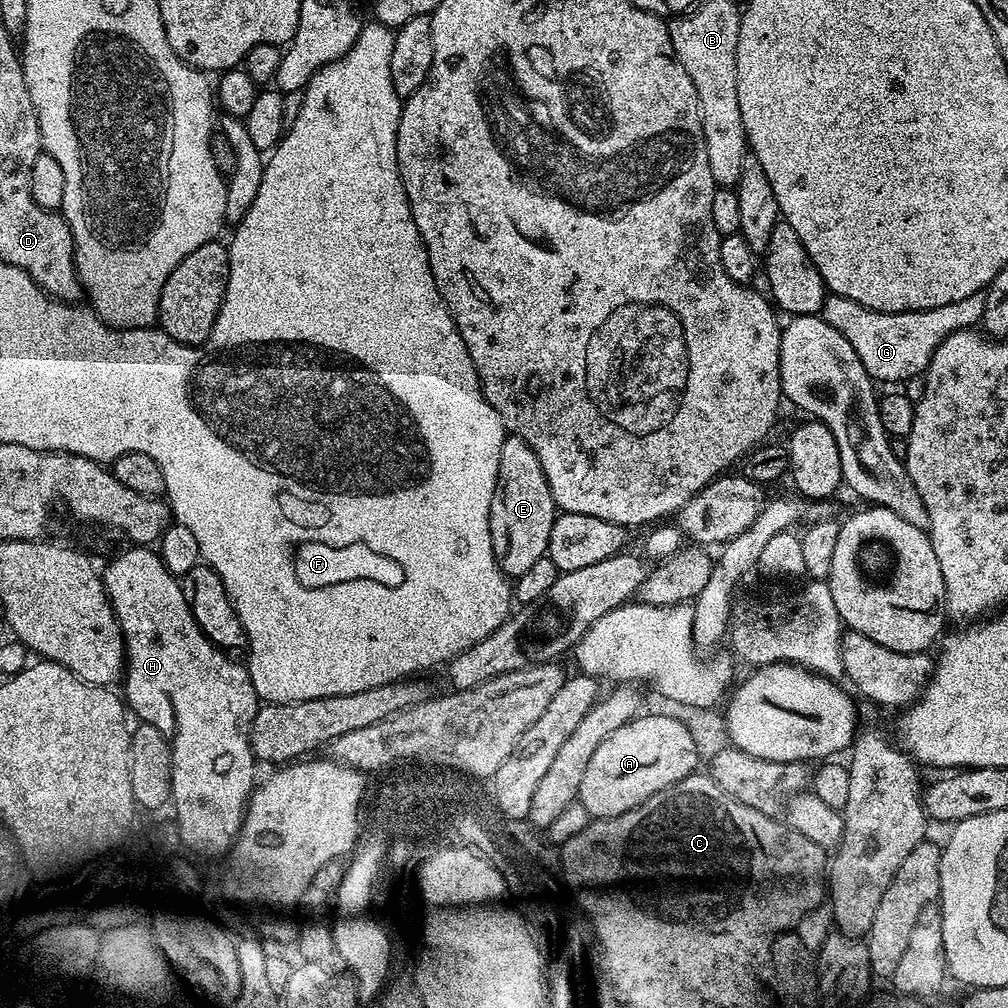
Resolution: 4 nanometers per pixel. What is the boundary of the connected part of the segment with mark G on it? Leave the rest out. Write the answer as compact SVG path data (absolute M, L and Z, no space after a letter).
M984 292L970 294L970 298L962 298L962 302L949 302L946 306L917 312L879 312L850 302L850 298L828 294L824 297L822 315L850 346L854 346L854 354L858 354L862 366L866 366L866 374L870 374L873 381L885 380L888 386L896 386L899 380L912 380L916 375L917 379L927 372L934 350L938 350L950 334L975 329L983 321L985 310Z

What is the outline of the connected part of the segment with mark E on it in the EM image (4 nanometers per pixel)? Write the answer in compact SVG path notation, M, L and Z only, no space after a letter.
M507 435L499 454L499 478L492 492L490 510L492 549L505 575L521 576L538 558L547 555L557 515L558 509L537 454L521 436Z

